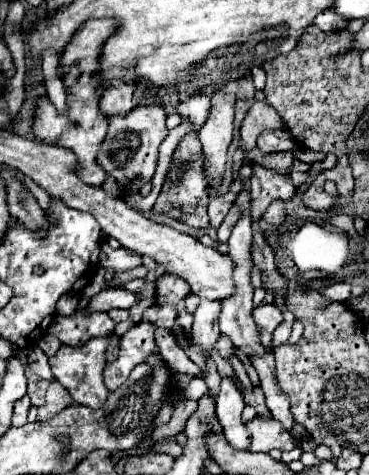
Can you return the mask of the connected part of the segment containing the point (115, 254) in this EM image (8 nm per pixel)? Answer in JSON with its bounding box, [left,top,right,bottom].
[99,243,141,273]

